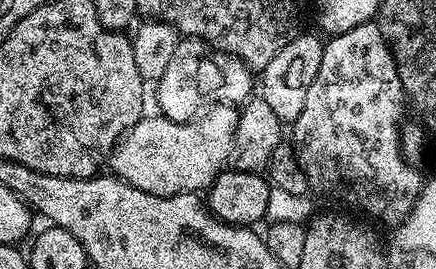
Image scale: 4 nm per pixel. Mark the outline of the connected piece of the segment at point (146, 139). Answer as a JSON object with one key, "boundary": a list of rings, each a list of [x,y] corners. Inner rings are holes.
{"boundary":[[[228,106],[213,107],[206,115],[201,115],[198,119],[191,120],[190,123],[177,123],[181,121],[164,113],[142,114],[137,122],[113,144],[111,154],[107,159],[108,166],[113,166],[110,167],[112,174],[156,195],[177,195],[180,191],[197,193],[202,189],[207,189],[213,183],[213,178],[219,172],[226,170],[228,163],[225,162],[228,161],[229,154],[232,156],[235,151],[233,138],[239,111],[236,106]]]}

